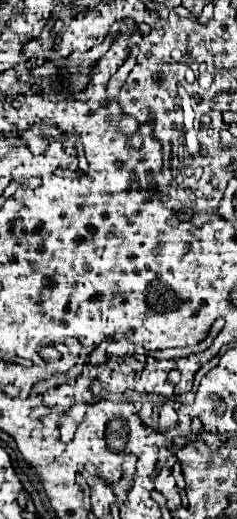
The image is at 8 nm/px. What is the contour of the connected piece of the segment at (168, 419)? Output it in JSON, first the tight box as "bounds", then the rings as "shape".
{"bounds":[159,403,178,427],"shape":[[[167,403],[162,405],[159,410],[159,422],[162,422],[162,426],[172,427],[176,424],[178,415],[173,407]]]}

